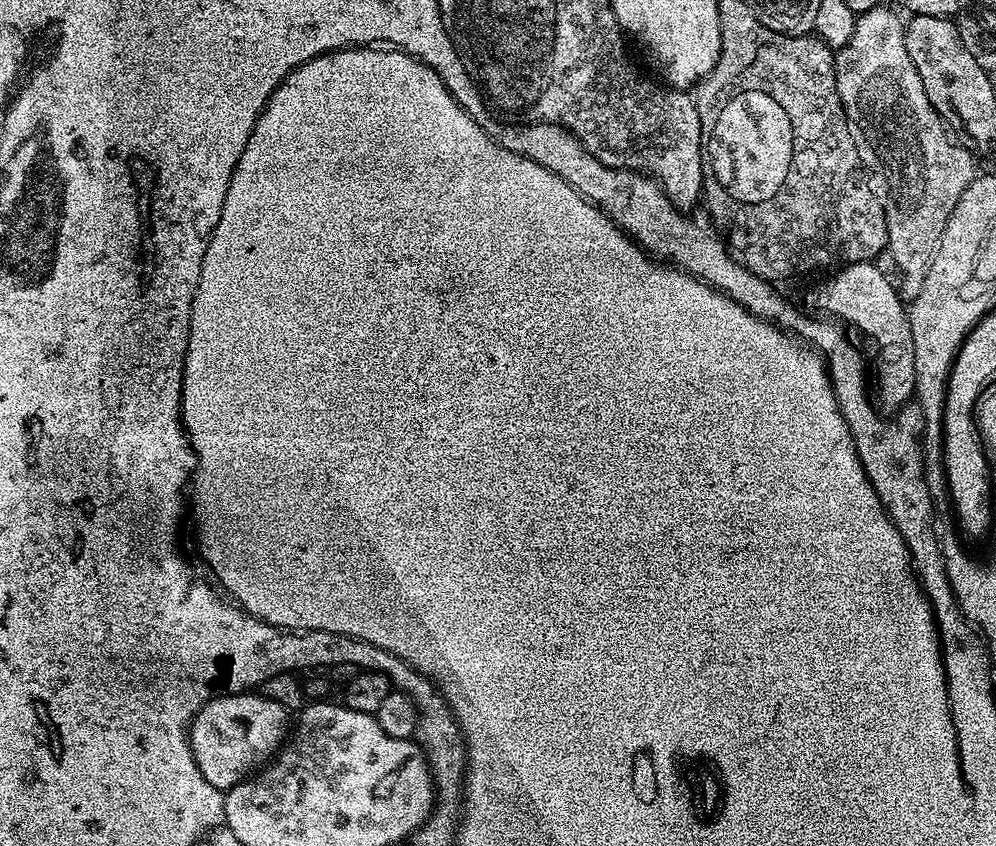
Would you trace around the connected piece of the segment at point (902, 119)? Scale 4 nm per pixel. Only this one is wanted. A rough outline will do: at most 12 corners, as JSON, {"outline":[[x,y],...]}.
{"outline":[[883,6],[835,53],[888,175],[890,236],[936,236],[978,175]]}

